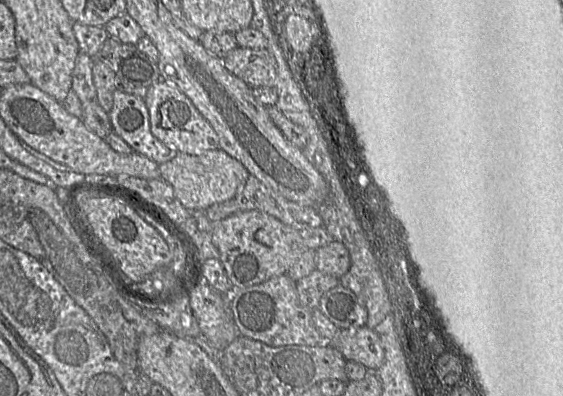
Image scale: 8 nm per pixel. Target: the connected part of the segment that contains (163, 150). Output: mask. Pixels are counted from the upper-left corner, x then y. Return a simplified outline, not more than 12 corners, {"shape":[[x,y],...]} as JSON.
{"shape":[[115,90],[112,129],[158,165],[178,151],[151,132],[144,99]]}

